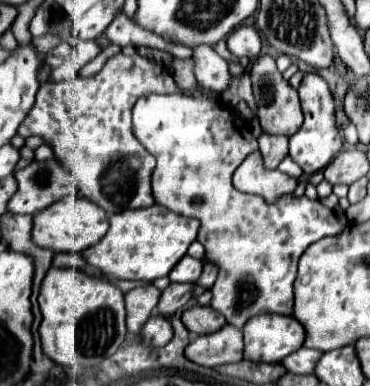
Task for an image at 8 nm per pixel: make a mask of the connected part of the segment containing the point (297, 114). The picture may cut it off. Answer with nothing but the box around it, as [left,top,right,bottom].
[250,54,304,136]

